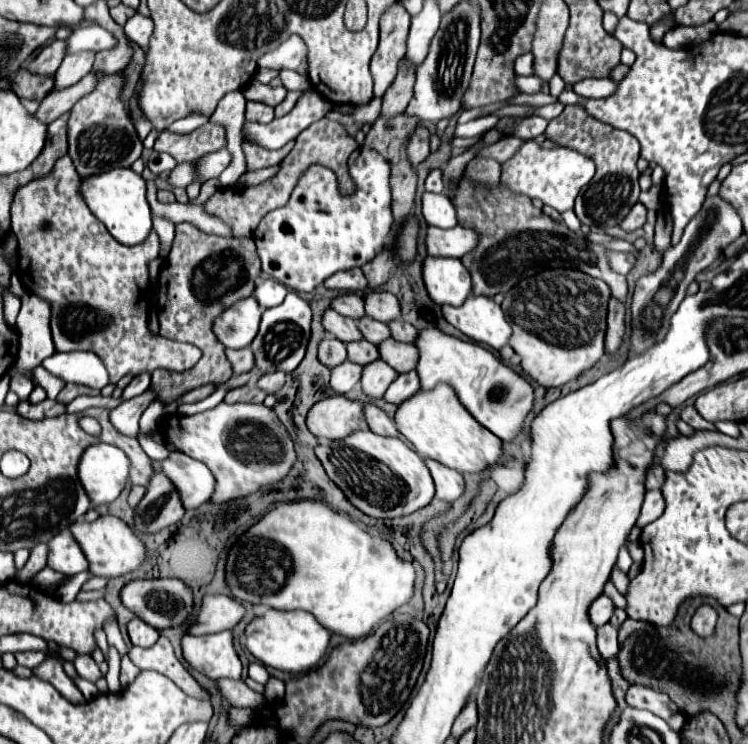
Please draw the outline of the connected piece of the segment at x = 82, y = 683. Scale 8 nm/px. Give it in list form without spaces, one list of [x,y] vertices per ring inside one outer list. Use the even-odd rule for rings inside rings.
[[[74,677],[74,685],[80,689],[80,693],[90,701],[90,699],[94,699],[96,695],[98,695],[98,689],[96,689],[96,685],[92,683],[92,681],[88,681],[88,679],[82,679],[82,677]]]

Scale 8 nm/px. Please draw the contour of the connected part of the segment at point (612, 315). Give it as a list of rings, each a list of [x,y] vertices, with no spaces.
[[[610,297],[608,303],[608,329],[606,329],[606,351],[614,353],[620,347],[622,335],[624,335],[624,305]]]

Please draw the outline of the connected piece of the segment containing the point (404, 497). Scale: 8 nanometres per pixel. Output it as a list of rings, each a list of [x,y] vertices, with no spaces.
[[[356,431],[340,441],[316,447],[316,457],[328,477],[344,491],[346,499],[372,519],[396,519],[426,507],[434,497],[434,481],[422,457],[404,441]]]

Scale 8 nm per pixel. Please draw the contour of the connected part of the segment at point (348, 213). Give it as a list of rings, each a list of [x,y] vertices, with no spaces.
[[[362,145],[358,147],[350,159],[350,175],[356,183],[356,193],[352,197],[342,197],[338,193],[338,183],[336,175],[322,165],[312,165],[304,175],[300,175],[290,201],[280,207],[270,211],[258,225],[254,233],[254,243],[258,247],[258,257],[262,261],[262,271],[286,285],[292,291],[314,291],[318,285],[322,285],[330,275],[354,267],[362,267],[364,263],[372,261],[388,243],[390,237],[390,227],[394,223],[392,211],[390,211],[390,165],[388,161],[378,153],[372,151],[370,147]]]

